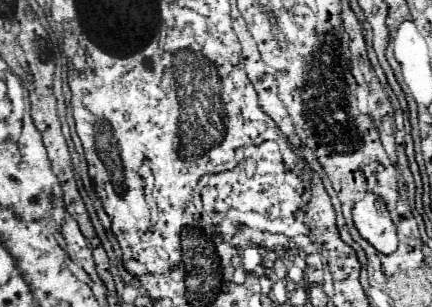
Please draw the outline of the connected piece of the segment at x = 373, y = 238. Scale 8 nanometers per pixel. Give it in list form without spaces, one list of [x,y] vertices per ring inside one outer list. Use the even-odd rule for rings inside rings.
[[[366,192],[364,198],[354,204],[352,216],[362,238],[366,238],[378,252],[392,254],[398,248],[396,226],[378,194]]]

